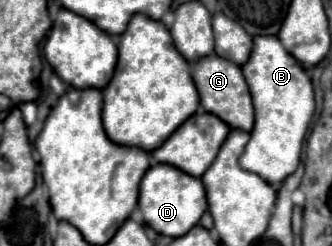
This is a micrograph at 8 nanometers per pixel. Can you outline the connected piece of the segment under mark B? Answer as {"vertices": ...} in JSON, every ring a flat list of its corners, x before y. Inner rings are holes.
{"vertices":[[256,35,250,59,242,65,244,79,250,87,256,123,250,141,240,155,240,167,260,175,270,185,280,183,296,171,304,135,314,117,314,89,308,71,282,47,276,35]]}

